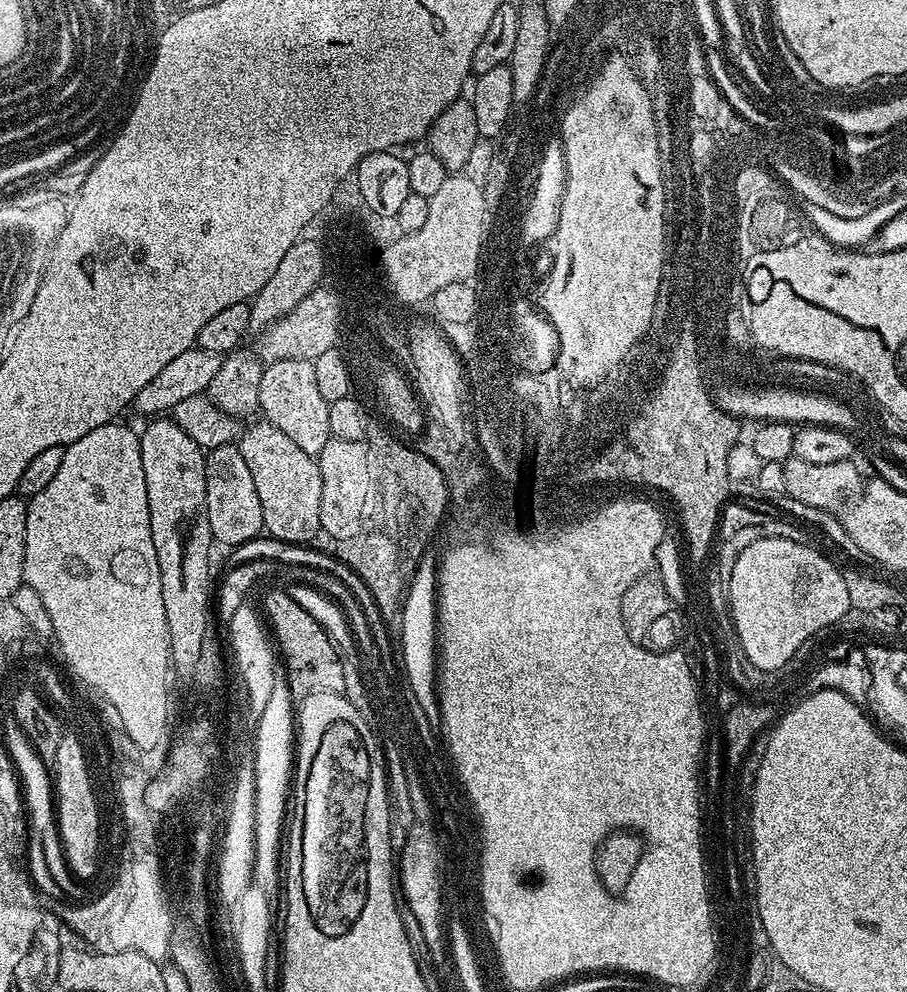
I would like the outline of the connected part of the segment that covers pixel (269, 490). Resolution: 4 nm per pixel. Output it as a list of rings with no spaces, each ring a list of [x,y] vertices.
[[[267,422],[252,424],[238,437],[238,447],[246,467],[254,477],[258,502],[262,502],[264,532],[282,543],[308,546],[319,534],[322,510],[322,474],[319,459],[296,445],[278,426]]]

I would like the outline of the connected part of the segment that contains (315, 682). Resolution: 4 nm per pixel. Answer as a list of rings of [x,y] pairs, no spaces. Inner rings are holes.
[[[268,592],[264,596],[264,612],[272,623],[275,647],[279,659],[284,659],[283,675],[293,697],[303,698],[310,694],[345,691],[346,669],[332,645],[332,636],[288,592]]]

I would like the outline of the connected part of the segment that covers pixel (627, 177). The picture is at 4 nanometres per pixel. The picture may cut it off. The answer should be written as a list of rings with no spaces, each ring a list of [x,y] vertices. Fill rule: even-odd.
[[[617,69],[608,72],[606,78],[600,79],[596,87],[590,89],[586,102],[577,108],[567,109],[563,113],[564,121],[558,125],[560,140],[564,143],[566,174],[563,196],[560,202],[560,220],[556,224],[554,235],[554,255],[551,271],[544,281],[544,297],[538,300],[543,313],[556,320],[558,335],[564,336],[564,368],[566,374],[576,376],[576,380],[600,380],[624,351],[628,344],[644,332],[644,324],[648,324],[648,312],[652,310],[652,299],[657,295],[656,281],[660,276],[660,172],[656,169],[656,136],[652,136],[652,115],[648,113],[648,103],[640,93],[640,86],[634,78]]]

